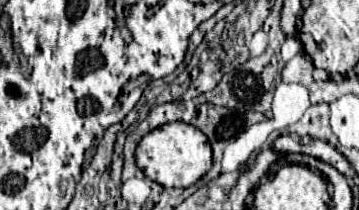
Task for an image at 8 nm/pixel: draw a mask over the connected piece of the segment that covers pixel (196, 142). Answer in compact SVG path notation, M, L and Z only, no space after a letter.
M181 121L167 123L147 133L137 145L135 159L139 169L155 183L163 187L183 187L183 189L197 183L213 165L211 145L207 143L207 137L193 125L187 125Z

